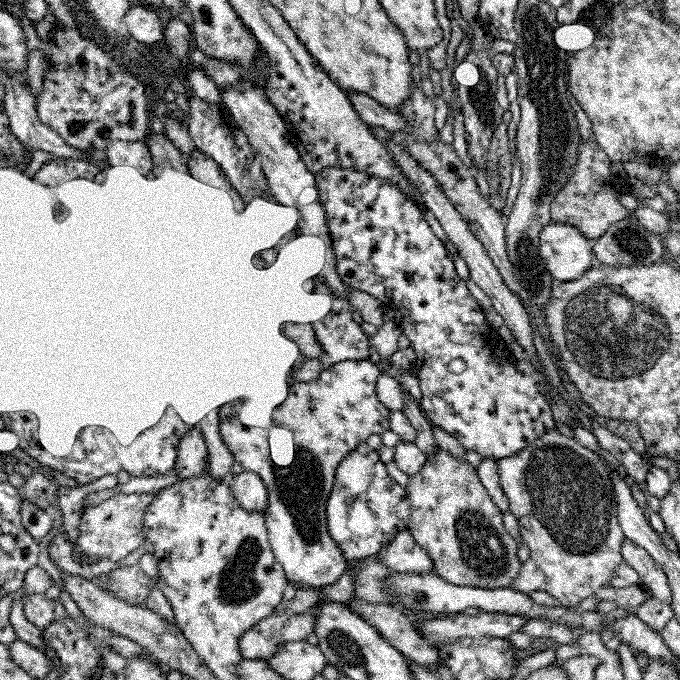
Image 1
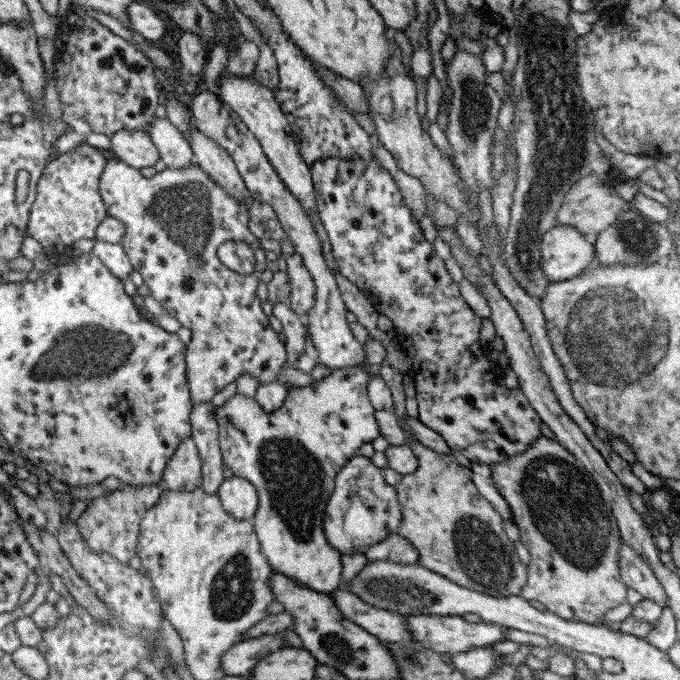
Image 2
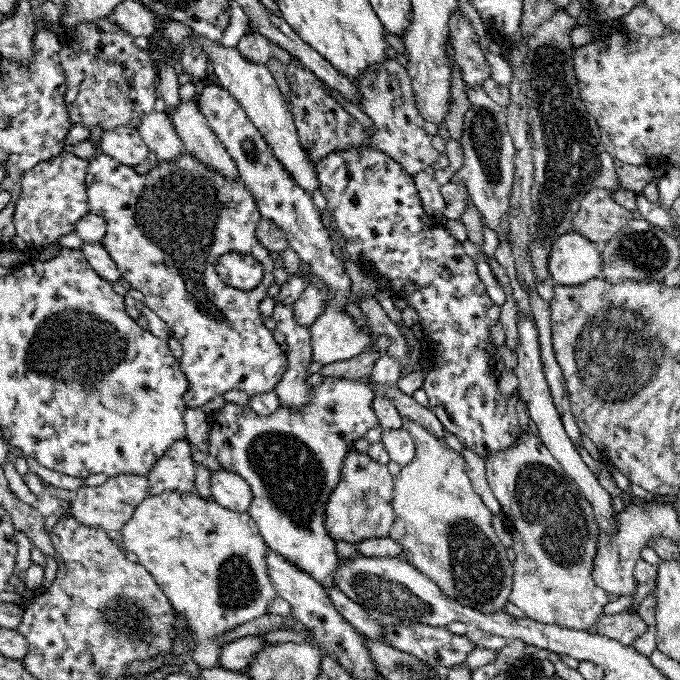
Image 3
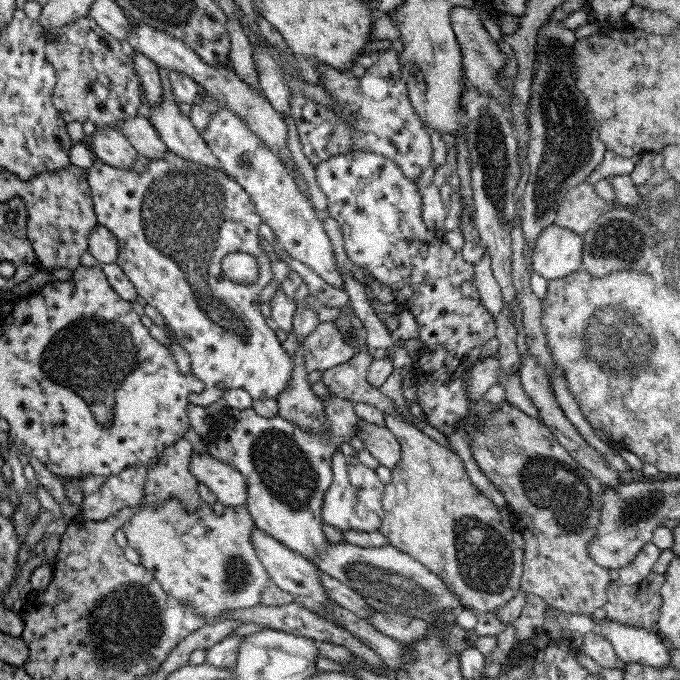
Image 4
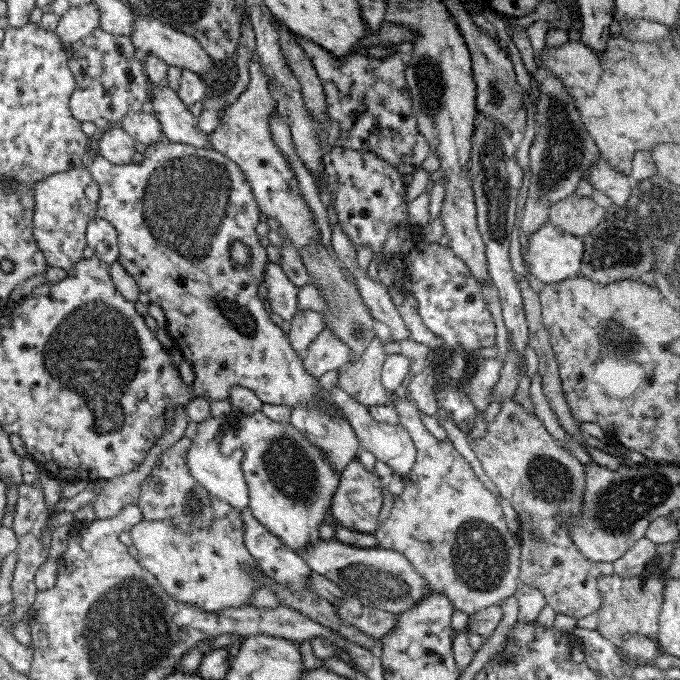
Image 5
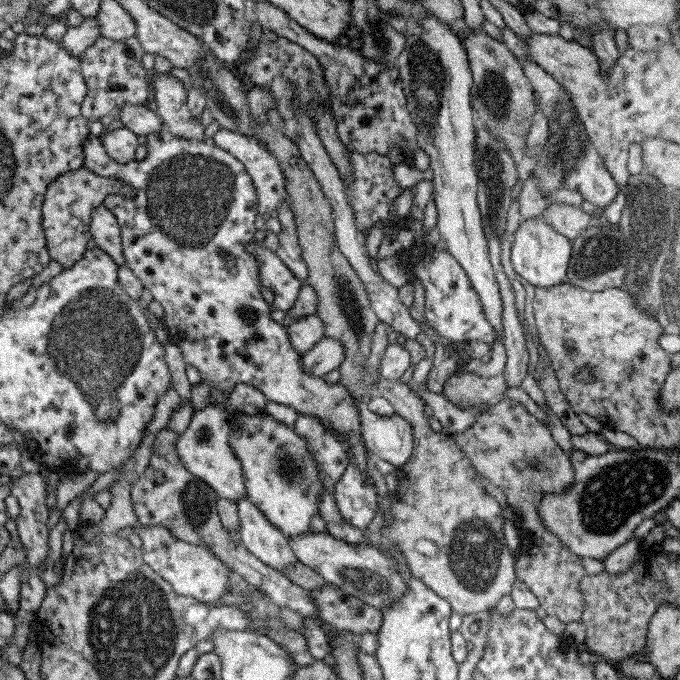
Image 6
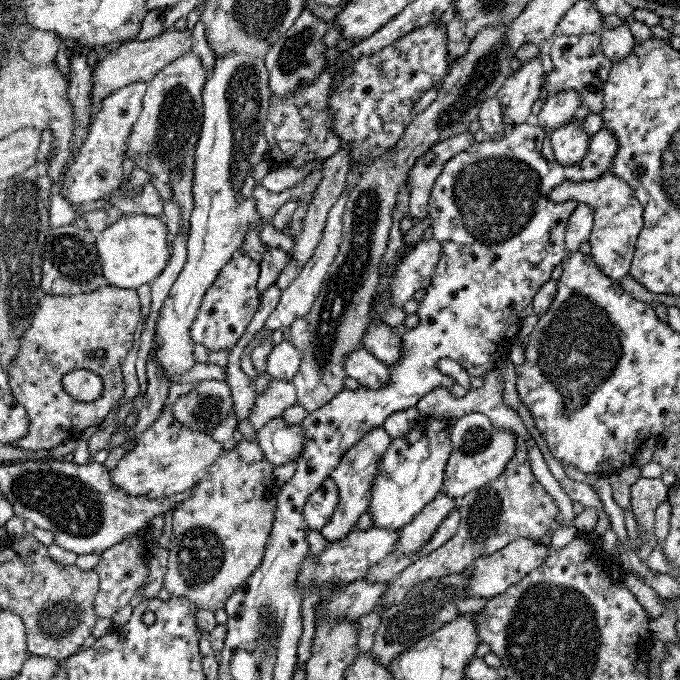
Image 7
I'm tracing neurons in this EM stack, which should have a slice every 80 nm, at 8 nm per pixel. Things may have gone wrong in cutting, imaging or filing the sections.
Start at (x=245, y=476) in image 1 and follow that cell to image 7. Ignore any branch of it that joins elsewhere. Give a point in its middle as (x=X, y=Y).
(x=481, y=453)

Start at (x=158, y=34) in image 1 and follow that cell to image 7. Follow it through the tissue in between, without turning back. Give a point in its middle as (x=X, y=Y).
(x=583, y=19)

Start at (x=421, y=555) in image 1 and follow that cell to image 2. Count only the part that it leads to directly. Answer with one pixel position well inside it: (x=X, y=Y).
(x=394, y=547)

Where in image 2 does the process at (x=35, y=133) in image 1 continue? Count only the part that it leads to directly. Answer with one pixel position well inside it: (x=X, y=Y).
(x=17, y=44)

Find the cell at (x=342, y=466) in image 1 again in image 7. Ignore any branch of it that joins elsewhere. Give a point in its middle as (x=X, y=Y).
(x=323, y=503)

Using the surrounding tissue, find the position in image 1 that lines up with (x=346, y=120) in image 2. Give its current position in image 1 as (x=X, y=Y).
(x=357, y=127)

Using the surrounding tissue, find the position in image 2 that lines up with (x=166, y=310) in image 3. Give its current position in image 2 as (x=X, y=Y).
(x=177, y=304)

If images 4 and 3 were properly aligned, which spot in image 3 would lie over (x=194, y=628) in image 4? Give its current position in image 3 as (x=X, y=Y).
(x=197, y=633)

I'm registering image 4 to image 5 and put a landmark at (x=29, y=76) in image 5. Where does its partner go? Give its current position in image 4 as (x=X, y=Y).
(x=12, y=69)

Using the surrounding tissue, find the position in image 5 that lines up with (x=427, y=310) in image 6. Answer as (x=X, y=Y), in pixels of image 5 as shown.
(x=426, y=311)

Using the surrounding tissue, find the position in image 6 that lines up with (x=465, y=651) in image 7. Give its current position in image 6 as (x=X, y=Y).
(x=214, y=649)

